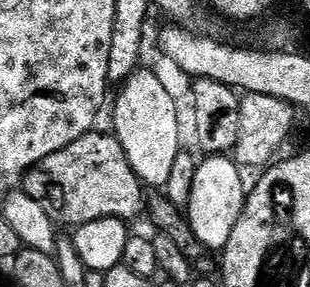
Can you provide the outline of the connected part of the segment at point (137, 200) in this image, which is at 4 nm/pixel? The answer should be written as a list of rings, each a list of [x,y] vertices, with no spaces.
[[[111,132],[82,134],[73,144],[61,148],[61,152],[45,156],[45,160],[27,171],[21,190],[37,200],[60,227],[78,228],[102,218],[132,220],[145,210],[145,187]]]

